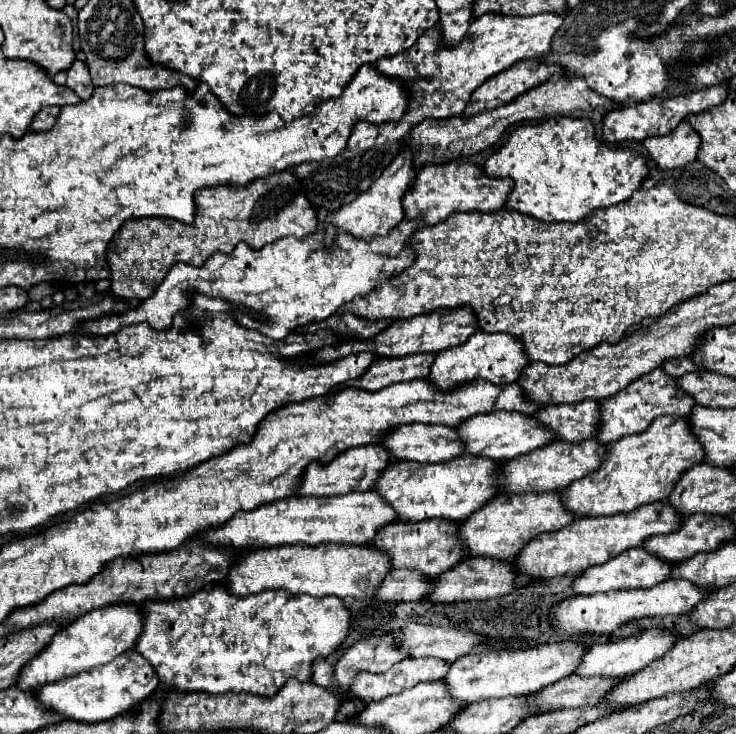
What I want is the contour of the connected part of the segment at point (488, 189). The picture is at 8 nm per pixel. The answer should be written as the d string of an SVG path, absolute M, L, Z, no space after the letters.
M451 160L443 166L423 166L403 196L405 220L423 220L425 226L435 226L453 212L495 212L503 206L507 190L511 190L511 178L487 178L471 162Z

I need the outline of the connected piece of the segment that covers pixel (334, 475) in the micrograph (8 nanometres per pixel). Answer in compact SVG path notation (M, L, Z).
M377 444L355 446L335 456L327 464L313 460L299 478L297 494L299 496L339 496L339 494L349 494L349 492L365 492L371 488L371 482L379 478L379 470L383 470L383 466L387 466L389 460L391 460L389 454L383 450L383 446L377 446Z

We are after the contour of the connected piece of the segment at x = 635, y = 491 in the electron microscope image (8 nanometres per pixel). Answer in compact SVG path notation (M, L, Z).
M663 416L663 418L657 418L641 434L623 436L615 442L605 444L605 456L603 456L601 466L595 472L571 482L567 488L561 488L559 490L561 502L577 518L597 518L597 516L613 516L619 512L631 512L643 504L665 500L671 494L679 476L693 464L699 464L701 458L703 458L703 450L699 450L699 442L695 442L695 438L687 434L687 416L683 418Z

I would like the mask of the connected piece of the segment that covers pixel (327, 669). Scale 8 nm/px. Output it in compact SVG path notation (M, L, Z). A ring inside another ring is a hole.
M317 658L313 662L313 678L311 680L319 686L331 688L333 686L333 664L327 658Z

